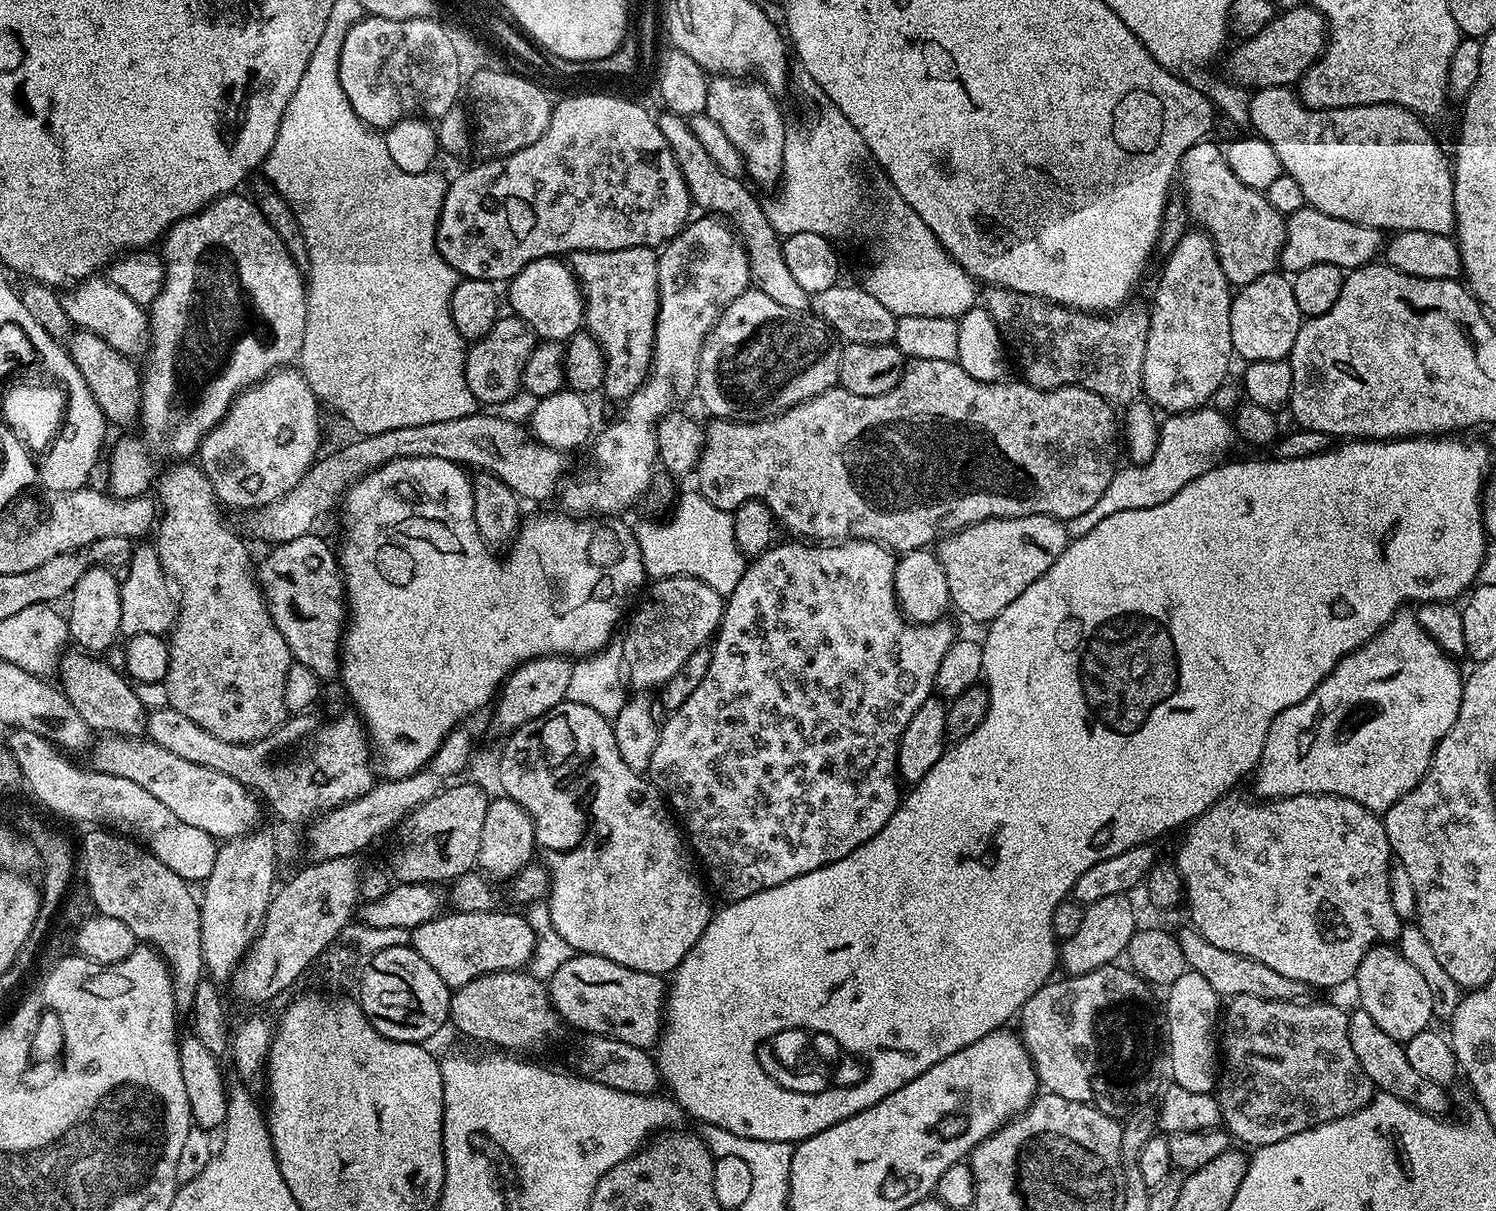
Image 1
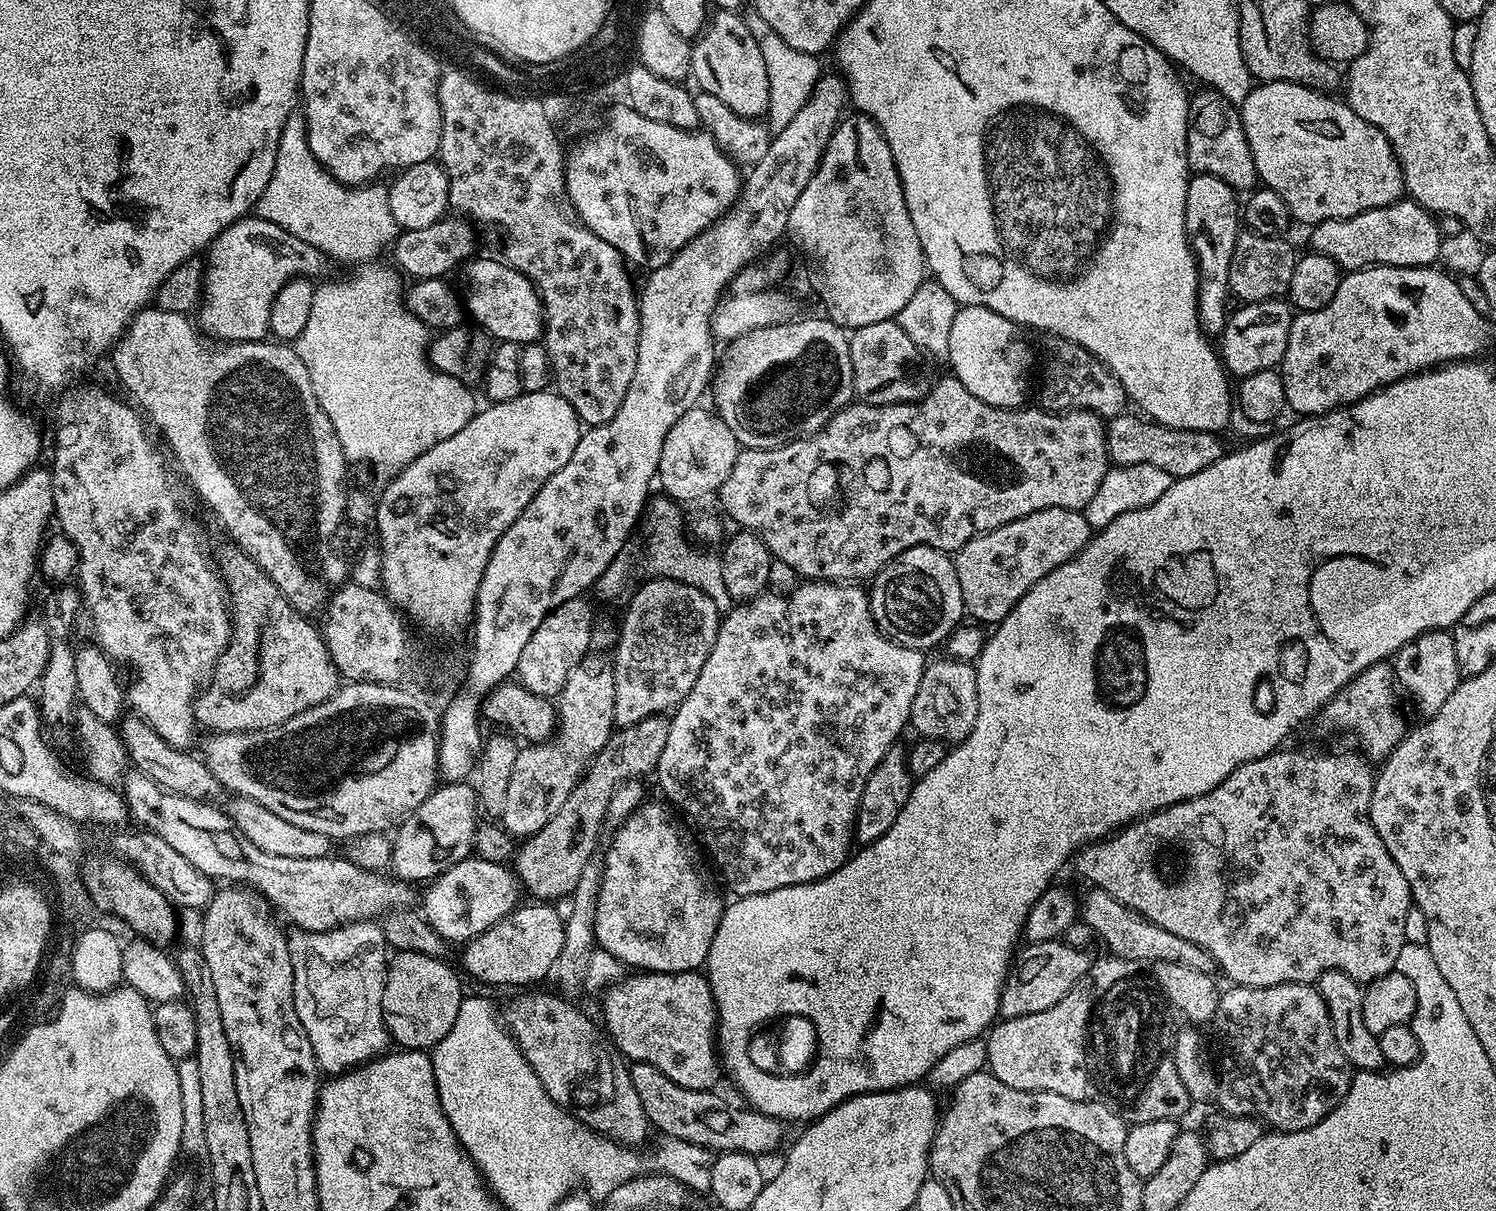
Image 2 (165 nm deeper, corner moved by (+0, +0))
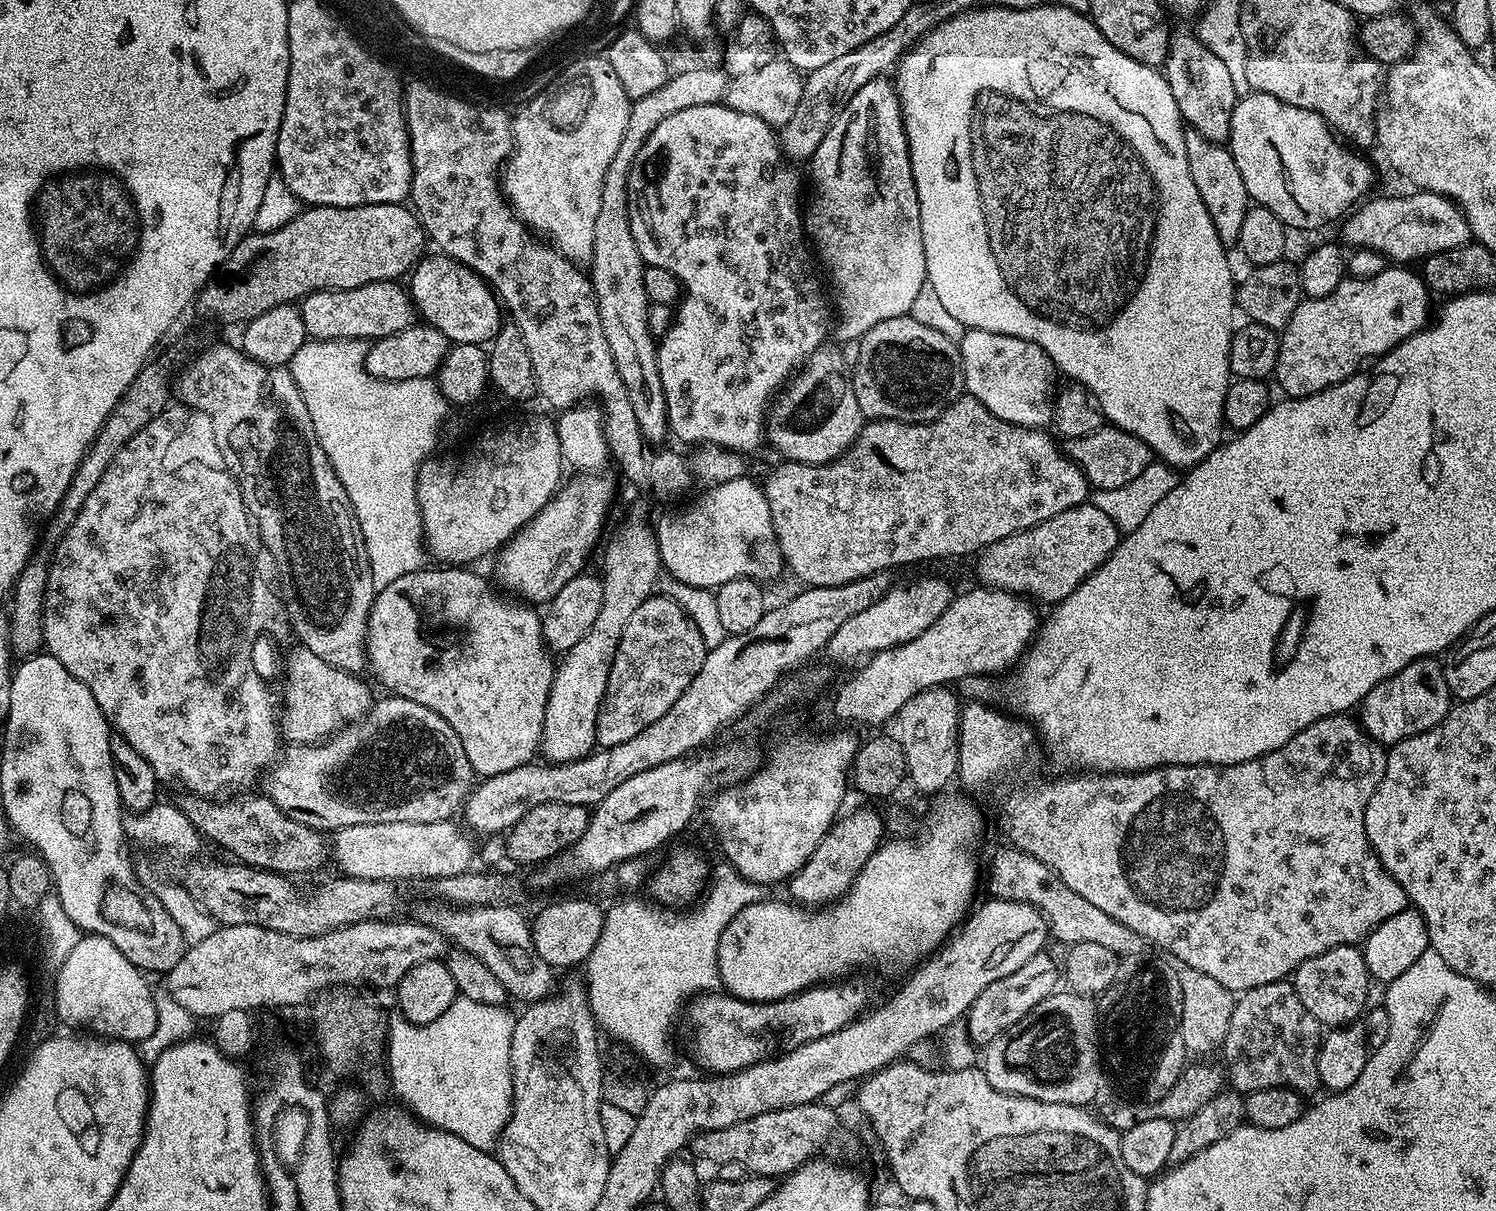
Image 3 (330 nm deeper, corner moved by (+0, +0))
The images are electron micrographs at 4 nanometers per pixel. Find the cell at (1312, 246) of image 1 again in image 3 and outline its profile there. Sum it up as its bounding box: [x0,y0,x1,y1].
[1343,190,1472,262]

